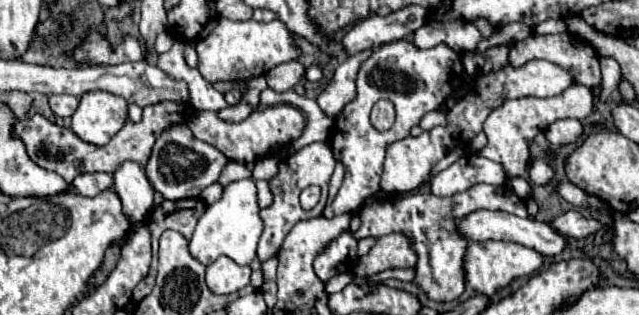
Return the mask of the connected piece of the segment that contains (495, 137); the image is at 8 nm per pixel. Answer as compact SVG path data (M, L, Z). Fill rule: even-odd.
M573 84L571 88L563 90L559 96L549 98L535 98L535 96L523 96L515 100L505 100L499 108L493 108L487 120L483 122L483 132L487 134L487 146L479 150L477 154L489 160L495 160L497 164L503 164L503 170L509 178L523 176L525 168L529 164L529 140L533 140L535 134L545 132L549 124L561 118L587 118L593 108L593 96L591 88Z

